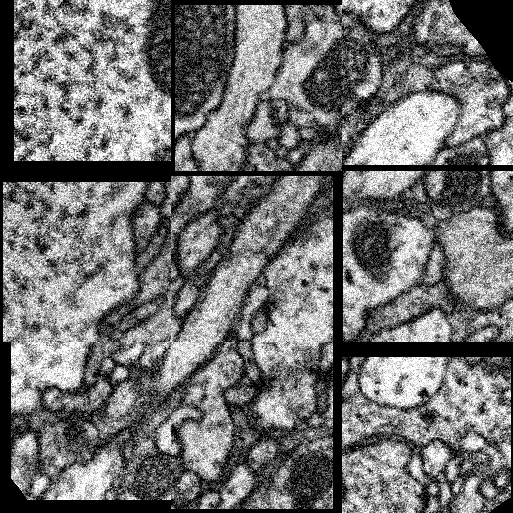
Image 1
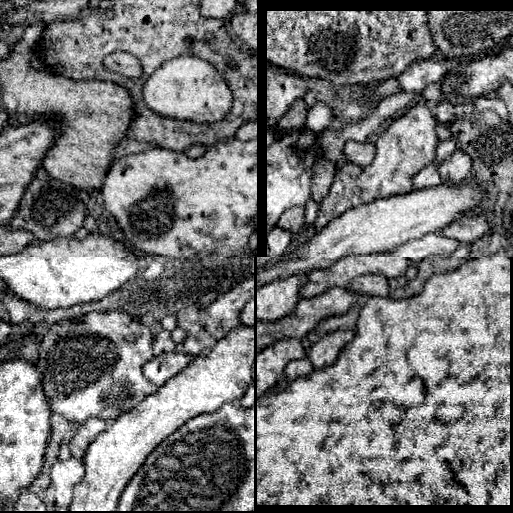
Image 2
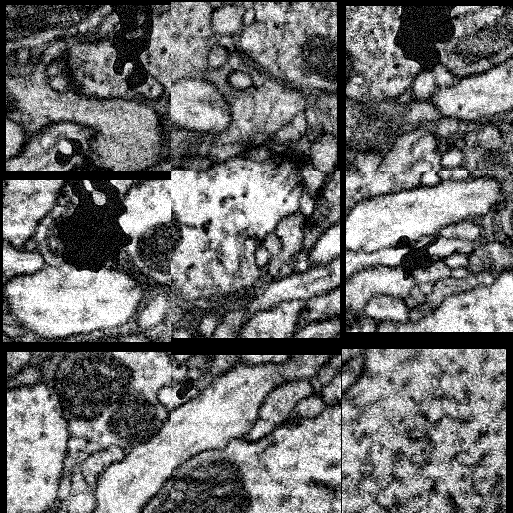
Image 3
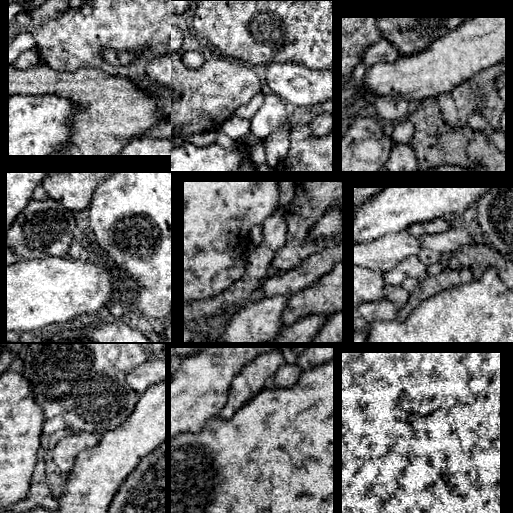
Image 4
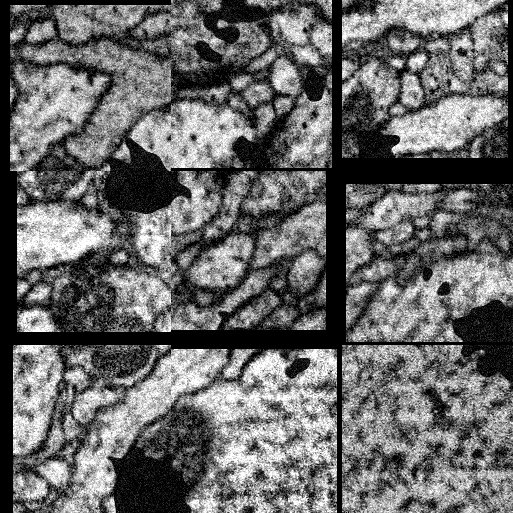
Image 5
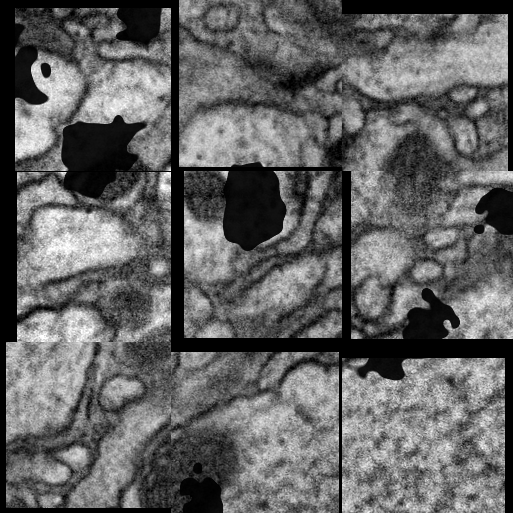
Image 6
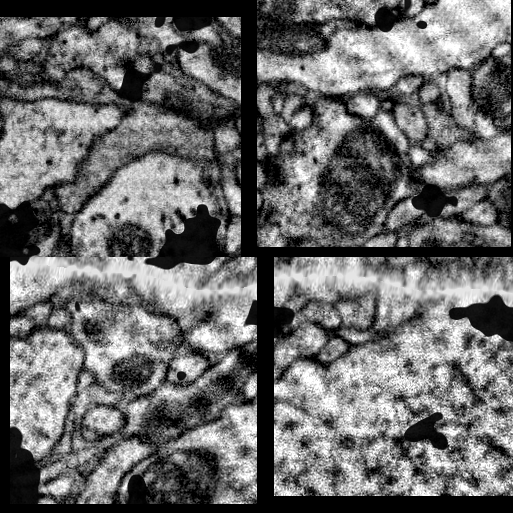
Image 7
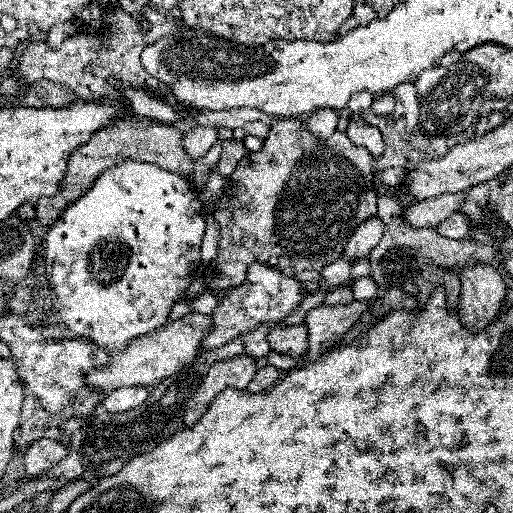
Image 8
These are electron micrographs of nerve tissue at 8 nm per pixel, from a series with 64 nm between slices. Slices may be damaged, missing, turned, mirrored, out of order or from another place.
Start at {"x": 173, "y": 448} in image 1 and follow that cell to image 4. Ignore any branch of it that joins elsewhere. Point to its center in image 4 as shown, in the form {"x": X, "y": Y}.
{"x": 403, "y": 133}

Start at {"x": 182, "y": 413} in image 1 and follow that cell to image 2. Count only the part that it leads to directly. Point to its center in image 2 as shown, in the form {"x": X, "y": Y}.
{"x": 430, "y": 177}

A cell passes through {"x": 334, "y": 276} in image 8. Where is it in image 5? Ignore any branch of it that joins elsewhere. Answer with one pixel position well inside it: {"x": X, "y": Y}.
{"x": 406, "y": 230}

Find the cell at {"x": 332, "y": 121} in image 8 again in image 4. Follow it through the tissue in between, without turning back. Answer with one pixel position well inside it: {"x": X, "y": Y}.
{"x": 322, "y": 126}

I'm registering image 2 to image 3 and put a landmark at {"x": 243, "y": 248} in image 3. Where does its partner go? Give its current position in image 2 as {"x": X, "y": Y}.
{"x": 237, "y": 234}

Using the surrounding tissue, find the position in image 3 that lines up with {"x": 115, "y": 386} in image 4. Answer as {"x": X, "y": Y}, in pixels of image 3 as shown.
{"x": 147, "y": 404}

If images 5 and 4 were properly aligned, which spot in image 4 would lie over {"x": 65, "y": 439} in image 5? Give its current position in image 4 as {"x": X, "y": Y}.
{"x": 47, "y": 486}

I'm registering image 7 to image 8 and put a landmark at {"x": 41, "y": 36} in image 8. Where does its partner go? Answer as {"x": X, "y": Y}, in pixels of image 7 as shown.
{"x": 79, "y": 26}

